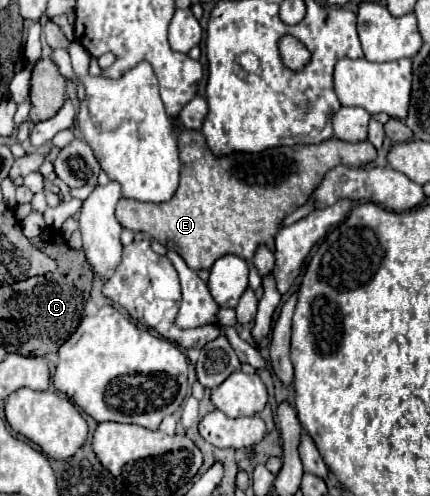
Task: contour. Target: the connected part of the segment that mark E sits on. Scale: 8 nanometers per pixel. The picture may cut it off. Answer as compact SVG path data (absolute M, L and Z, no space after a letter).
M182 130L178 148L182 170L174 198L162 204L120 198L116 218L124 228L144 232L166 248L176 250L192 270L210 270L226 254L252 260L260 244L274 252L274 236L282 220L312 198L328 170L340 164L366 166L376 160L376 148L368 140L352 144L338 138L316 146L282 146L260 154L216 158L208 150L202 132Z

